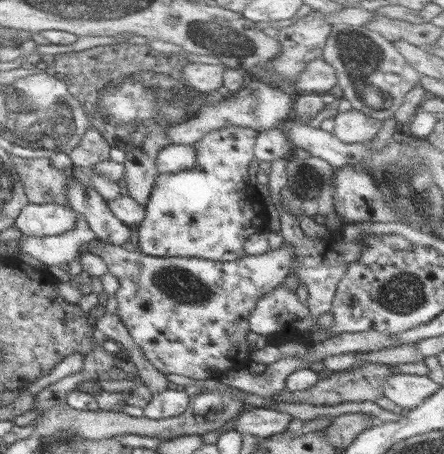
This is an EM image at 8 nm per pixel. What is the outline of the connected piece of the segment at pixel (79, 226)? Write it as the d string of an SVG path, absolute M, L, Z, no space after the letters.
M83 215L77 216L75 227L59 236L22 235L18 256L37 263L42 267L58 266L72 261L79 255L78 248L83 242L95 239L93 231L85 222Z

